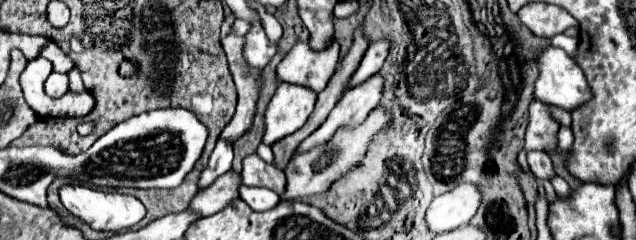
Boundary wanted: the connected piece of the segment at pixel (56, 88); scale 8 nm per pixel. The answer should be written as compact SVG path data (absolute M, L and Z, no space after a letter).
M52 73L46 79L46 93L50 97L62 97L68 91L68 75L64 73Z

